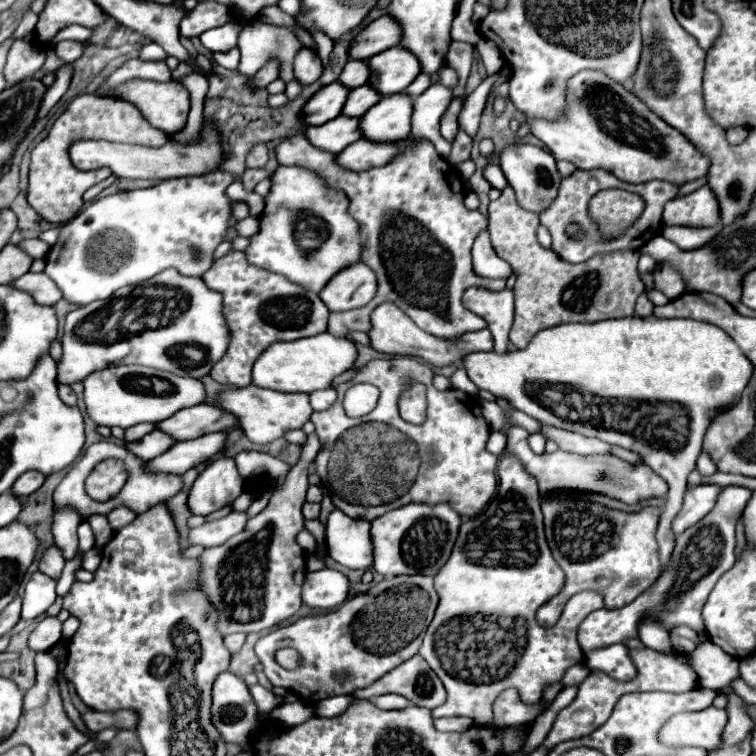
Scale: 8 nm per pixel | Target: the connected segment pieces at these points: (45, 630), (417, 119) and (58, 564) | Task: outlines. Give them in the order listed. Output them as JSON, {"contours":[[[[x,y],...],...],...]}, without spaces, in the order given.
{"contours":[[[[46,616],[46,618],[34,628],[34,632],[30,634],[28,646],[30,646],[34,652],[46,652],[46,650],[50,650],[60,638],[62,638],[62,622],[56,620],[56,618],[52,618],[52,616]]],[[[434,84],[424,94],[414,98],[412,112],[412,136],[430,140],[444,158],[450,154],[452,144],[440,136],[440,118],[446,112],[450,100],[452,100],[450,88]]],[[[52,544],[50,548],[46,548],[44,554],[42,554],[42,558],[40,558],[38,568],[40,568],[42,572],[46,572],[48,576],[52,576],[52,578],[60,578],[60,572],[62,572],[62,568],[64,568],[62,550],[60,550],[56,544]]]]}

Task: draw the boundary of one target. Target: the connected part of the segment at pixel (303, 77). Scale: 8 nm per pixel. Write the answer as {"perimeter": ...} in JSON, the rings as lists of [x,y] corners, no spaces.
{"perimeter":[[[302,46],[294,58],[294,76],[300,84],[312,84],[322,74],[322,60],[316,50]]]}

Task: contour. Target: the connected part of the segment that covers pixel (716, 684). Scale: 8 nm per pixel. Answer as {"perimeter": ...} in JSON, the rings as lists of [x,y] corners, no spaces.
{"perimeter":[[[704,642],[696,646],[694,652],[684,656],[692,670],[698,674],[704,688],[720,690],[726,688],[734,678],[738,678],[738,660],[724,654],[712,642]]]}

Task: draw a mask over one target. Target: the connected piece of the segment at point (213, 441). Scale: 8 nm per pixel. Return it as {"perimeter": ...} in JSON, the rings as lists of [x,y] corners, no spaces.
{"perimeter":[[[214,432],[196,440],[176,442],[162,456],[156,456],[144,464],[148,474],[184,474],[186,470],[206,462],[210,456],[220,452],[226,442],[226,432]]]}

